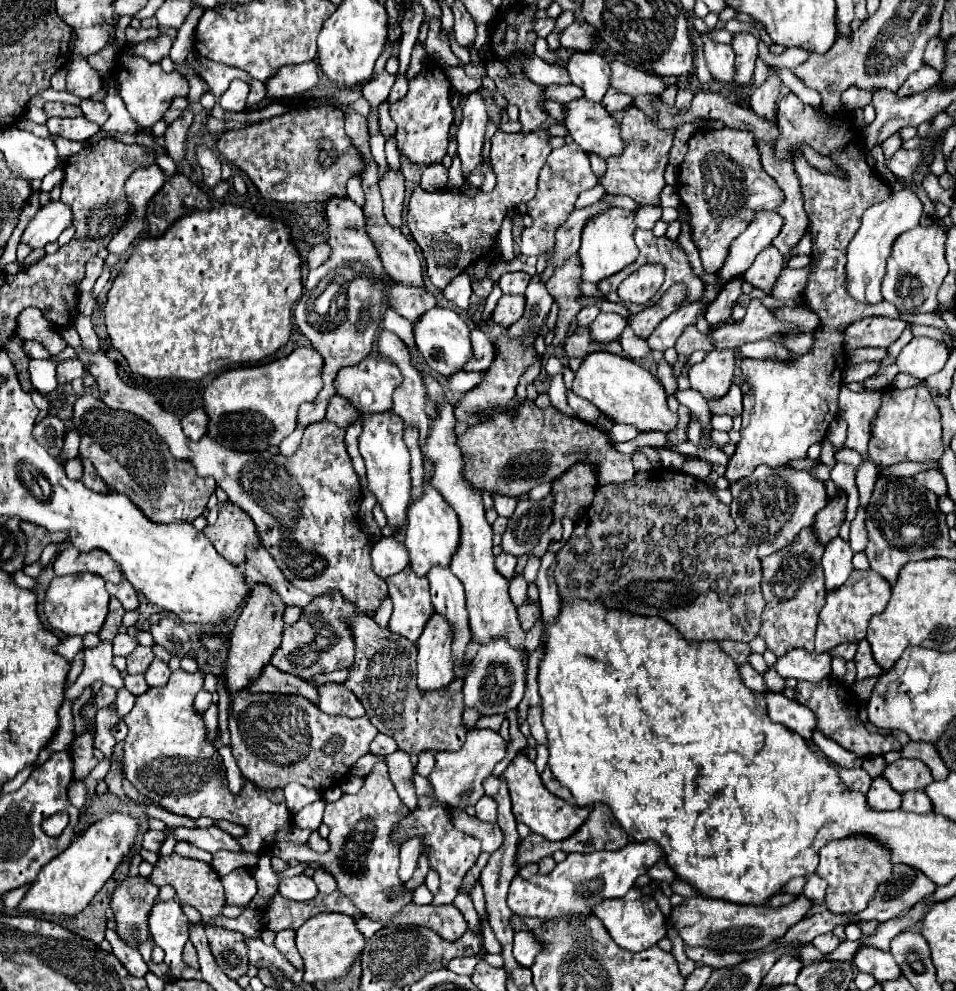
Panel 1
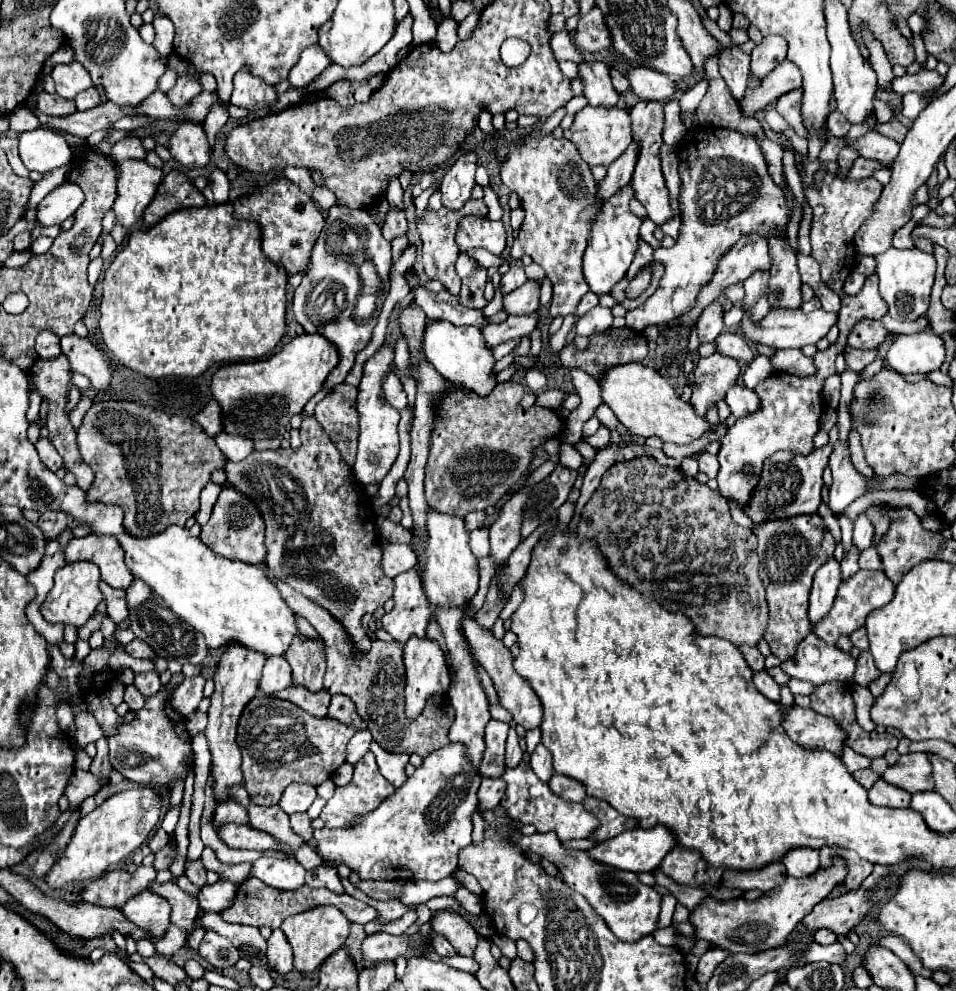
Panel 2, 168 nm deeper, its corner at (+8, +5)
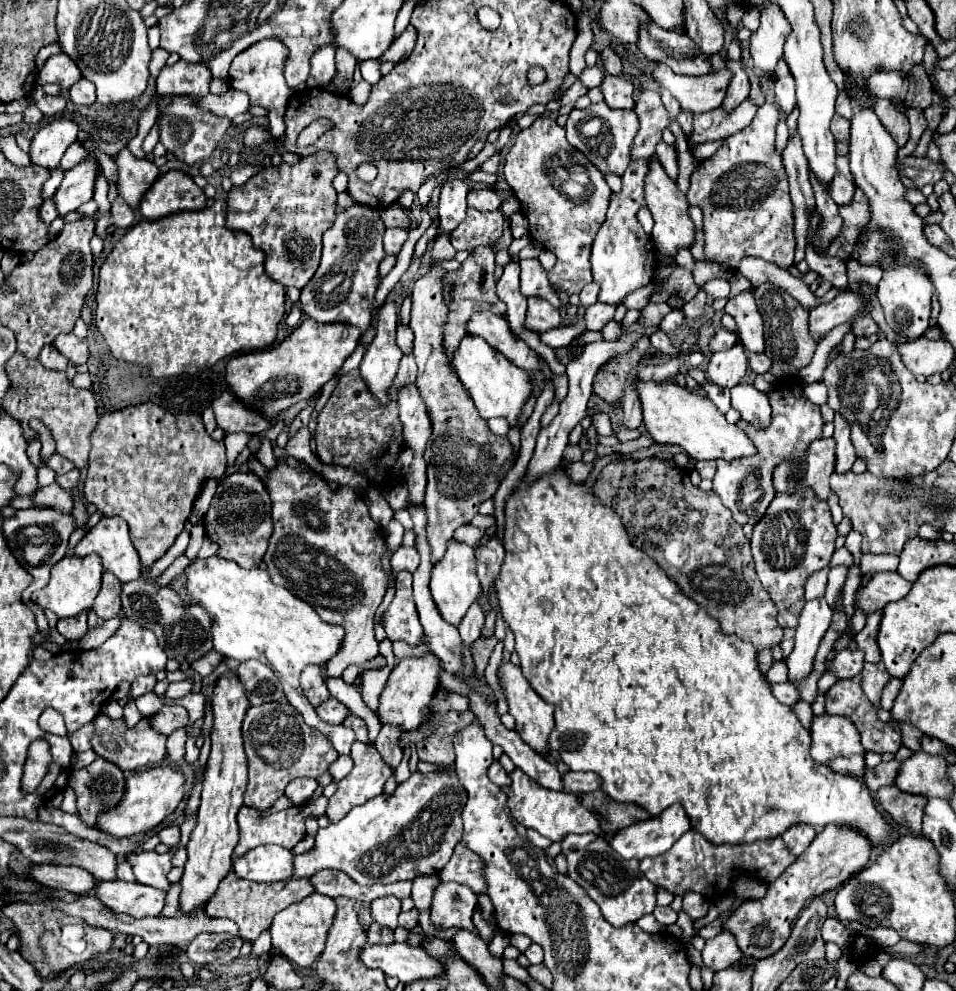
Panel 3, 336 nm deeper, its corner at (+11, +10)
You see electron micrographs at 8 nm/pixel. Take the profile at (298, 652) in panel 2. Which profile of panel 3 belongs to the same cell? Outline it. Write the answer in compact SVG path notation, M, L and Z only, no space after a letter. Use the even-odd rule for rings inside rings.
M315 664L307 666L301 672L301 688L303 688L303 694L307 696L307 700L311 702L311 706L317 706L319 702L329 698L327 686L325 686L325 682L321 678L321 668L315 666Z

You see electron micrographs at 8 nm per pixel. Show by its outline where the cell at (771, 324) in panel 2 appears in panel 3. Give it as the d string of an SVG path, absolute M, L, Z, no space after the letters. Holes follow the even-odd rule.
M847 290L833 302L821 304L809 312L809 334L813 340L821 340L831 328L849 320L861 308L861 298Z

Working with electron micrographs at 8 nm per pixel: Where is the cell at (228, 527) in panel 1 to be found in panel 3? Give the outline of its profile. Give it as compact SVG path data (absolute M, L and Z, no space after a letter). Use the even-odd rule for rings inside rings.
M239 470L221 480L213 502L203 518L205 534L219 546L219 556L235 560L241 568L257 568L267 552L267 542L273 532L271 522L271 500L265 484L251 472Z

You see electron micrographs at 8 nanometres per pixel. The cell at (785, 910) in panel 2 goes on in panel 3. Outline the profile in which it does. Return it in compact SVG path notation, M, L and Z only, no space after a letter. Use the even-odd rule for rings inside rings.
M825 828L815 836L809 848L775 880L767 886L767 894L759 900L745 900L723 922L723 932L731 932L737 938L737 946L747 958L767 958L775 954L789 936L789 928L809 900L823 896L825 892L841 886L855 876L871 856L871 844L863 836L847 832L847 828Z

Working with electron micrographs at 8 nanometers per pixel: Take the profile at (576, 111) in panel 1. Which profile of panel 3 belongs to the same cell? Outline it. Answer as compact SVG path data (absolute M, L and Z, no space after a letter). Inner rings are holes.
M599 102L599 104L591 104L589 108L585 110L573 110L569 114L569 120L567 120L567 140L569 144L573 144L577 150L581 150L603 174L605 172L613 172L613 174L623 174L623 168L627 168L629 160L629 146L631 146L631 140L635 138L635 132L639 128L639 120L637 120L637 114L633 110L611 110L607 108L605 102ZM587 118L599 118L601 120L601 128L595 136L585 136L585 128L583 128L583 122Z

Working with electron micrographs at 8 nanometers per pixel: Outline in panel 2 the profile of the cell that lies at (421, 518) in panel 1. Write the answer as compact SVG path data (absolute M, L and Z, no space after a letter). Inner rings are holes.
M428 511L428 541L422 543L422 549L414 549L418 555L420 565L426 567L424 571L424 589L426 589L426 597L434 603L434 605L448 605L450 609L460 609L466 605L468 599L472 599L478 591L478 559L472 555L470 545L468 545L468 531L464 529L464 521L452 515L440 515L436 511Z

